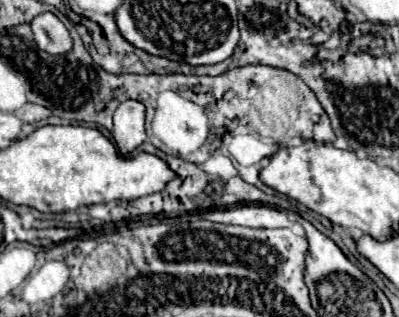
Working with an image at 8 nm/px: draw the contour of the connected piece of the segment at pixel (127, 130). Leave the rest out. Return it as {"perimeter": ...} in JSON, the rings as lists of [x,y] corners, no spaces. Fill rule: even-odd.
{"perimeter":[[[128,99],[116,109],[112,137],[122,155],[130,155],[134,149],[138,149],[146,141],[144,117],[146,113],[140,101]]]}

